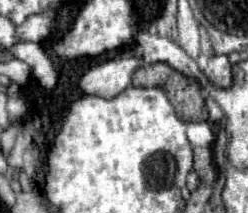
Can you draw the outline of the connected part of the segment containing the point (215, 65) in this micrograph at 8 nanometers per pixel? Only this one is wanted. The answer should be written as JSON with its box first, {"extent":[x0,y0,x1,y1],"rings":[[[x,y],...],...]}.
{"extent":[205,54,231,88],"rings":[[[215,54],[211,56],[207,68],[205,68],[205,76],[219,88],[229,88],[231,86],[231,64],[227,60],[227,56],[223,54]]]}

